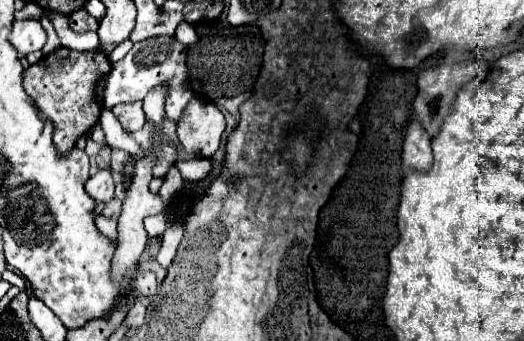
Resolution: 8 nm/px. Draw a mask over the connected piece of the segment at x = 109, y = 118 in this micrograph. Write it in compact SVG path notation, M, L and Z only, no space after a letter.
M103 110L101 112L101 118L99 118L99 122L101 122L101 128L103 128L103 132L105 132L105 144L107 146L111 146L111 148L121 148L121 150L125 150L125 152L129 152L131 154L131 162L127 164L127 168L125 168L125 178L127 180L131 180L131 176L133 176L133 162L139 158L139 156L143 156L143 150L137 146L137 142L121 128L121 124L119 124L119 120L115 118L115 114L111 112L111 110Z

